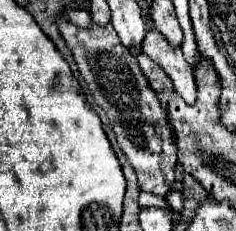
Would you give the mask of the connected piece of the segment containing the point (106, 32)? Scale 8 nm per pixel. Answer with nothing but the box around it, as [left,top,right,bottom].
[57,16,177,196]

